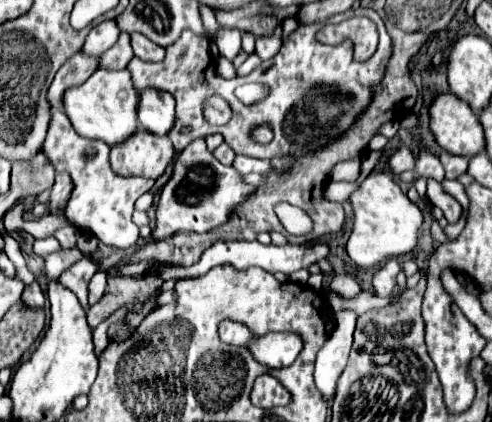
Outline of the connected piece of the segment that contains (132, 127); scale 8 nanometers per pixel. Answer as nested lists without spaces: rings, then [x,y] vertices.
[[[98,69],[88,77],[80,87],[68,89],[64,95],[64,113],[74,125],[76,133],[86,139],[98,139],[108,145],[118,145],[120,141],[128,141],[134,133],[140,131],[138,123],[138,91],[132,85],[130,73]]]

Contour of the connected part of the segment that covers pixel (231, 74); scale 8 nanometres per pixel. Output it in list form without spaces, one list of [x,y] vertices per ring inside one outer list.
[[[218,56],[215,59],[216,64],[216,72],[219,76],[224,79],[232,79],[237,76],[236,69],[234,68],[231,61],[226,59],[223,56]]]

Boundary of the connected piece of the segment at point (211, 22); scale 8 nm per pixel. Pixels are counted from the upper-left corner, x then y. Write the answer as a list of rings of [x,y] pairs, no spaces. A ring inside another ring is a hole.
[[[200,5],[198,9],[200,9],[202,23],[204,23],[204,27],[206,27],[206,31],[208,31],[208,33],[214,33],[216,29],[220,29],[220,25],[216,23],[216,17],[214,17],[212,7],[208,7],[208,5]]]

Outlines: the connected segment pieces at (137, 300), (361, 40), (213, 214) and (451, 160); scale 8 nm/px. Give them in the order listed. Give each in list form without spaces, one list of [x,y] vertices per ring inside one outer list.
[[[108,277],[108,287],[104,297],[88,309],[88,325],[94,329],[100,325],[106,317],[110,317],[118,307],[128,305],[130,313],[126,315],[126,323],[136,329],[142,319],[154,309],[154,303],[146,303],[146,297],[150,297],[162,281],[156,277],[144,277],[144,279],[132,279],[132,277]]]
[[[352,17],[340,25],[325,25],[316,34],[316,39],[330,45],[338,45],[348,39],[354,43],[354,57],[364,61],[370,59],[378,47],[378,29],[368,17]]]
[[[198,137],[188,143],[188,147],[178,155],[172,177],[166,183],[158,211],[156,211],[156,229],[154,239],[166,239],[172,237],[178,231],[194,231],[194,233],[206,233],[214,227],[224,225],[230,219],[230,213],[246,201],[254,193],[252,185],[246,185],[234,167],[222,165],[206,147],[204,137]]]
[[[442,151],[440,161],[442,161],[444,169],[446,169],[446,179],[458,179],[468,169],[468,159],[460,157],[460,155],[450,155],[450,153]]]

